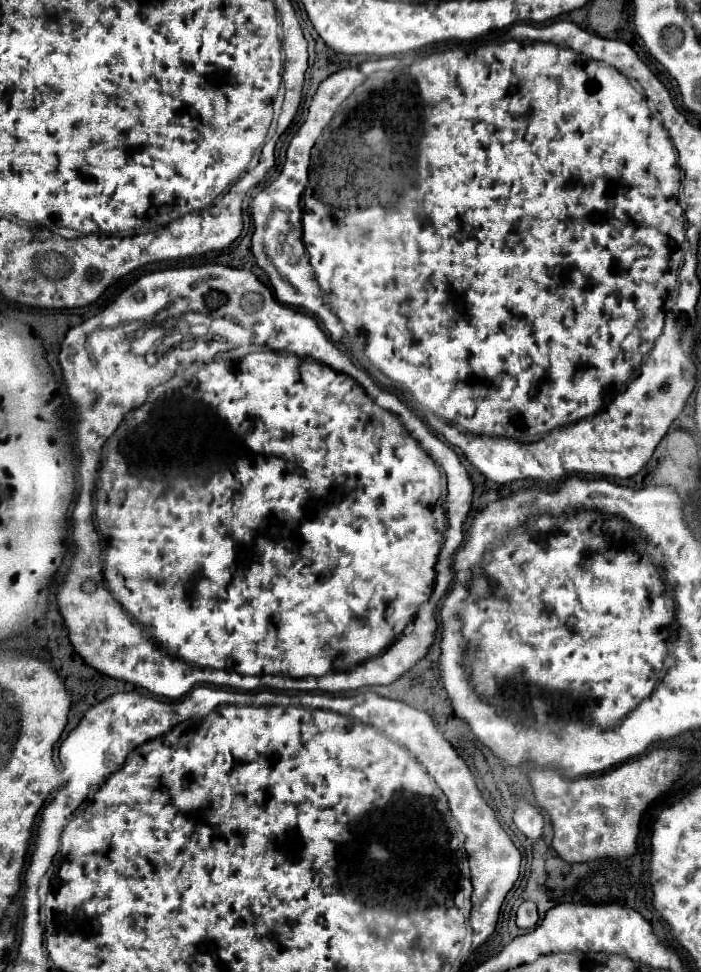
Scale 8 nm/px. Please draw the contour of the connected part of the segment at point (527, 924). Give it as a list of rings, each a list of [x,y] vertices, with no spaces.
[[[525,901],[521,903],[521,907],[517,909],[517,927],[521,929],[533,929],[539,921],[537,915],[537,905],[533,901]]]

